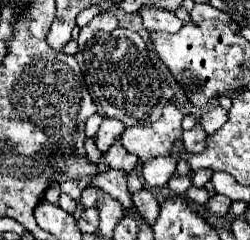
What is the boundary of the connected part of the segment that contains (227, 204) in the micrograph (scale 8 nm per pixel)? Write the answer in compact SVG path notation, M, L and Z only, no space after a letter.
M215 194L207 204L205 204L205 208L211 212L211 214L217 214L217 216L225 216L227 212L229 212L229 208L231 208L231 204L233 204L233 200L229 200L229 198L225 198L225 196L221 196L221 194Z

